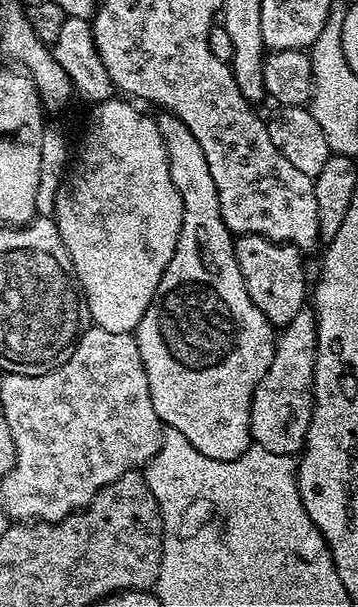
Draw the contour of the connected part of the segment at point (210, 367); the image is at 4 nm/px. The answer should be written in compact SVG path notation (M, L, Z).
M158 114L156 121L167 153L171 181L175 181L175 189L179 189L179 197L183 201L183 221L175 253L135 332L139 357L145 366L155 413L162 424L183 433L183 437L187 437L199 453L236 457L251 445L249 410L259 381L263 381L267 369L271 369L275 328L257 308L255 301L251 301L247 285L243 285L243 273L239 273L233 252L234 236L221 216L219 189L215 189L215 180L211 177L211 168L207 166L207 157L203 157L199 141L195 141L195 135L187 129L187 125L171 114Z

